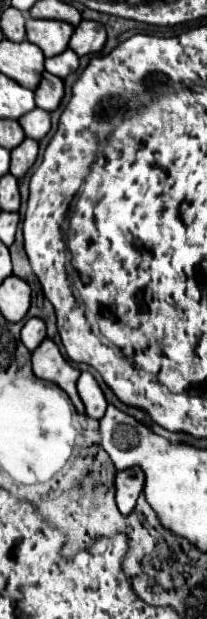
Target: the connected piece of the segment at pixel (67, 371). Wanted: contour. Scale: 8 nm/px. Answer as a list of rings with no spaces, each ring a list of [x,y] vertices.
[[[44,339],[34,351],[32,351],[32,371],[42,381],[52,381],[60,389],[64,389],[74,403],[78,413],[84,413],[84,405],[80,403],[80,397],[76,395],[76,379],[80,377],[80,371],[74,369],[60,353],[58,345],[50,339]]]

